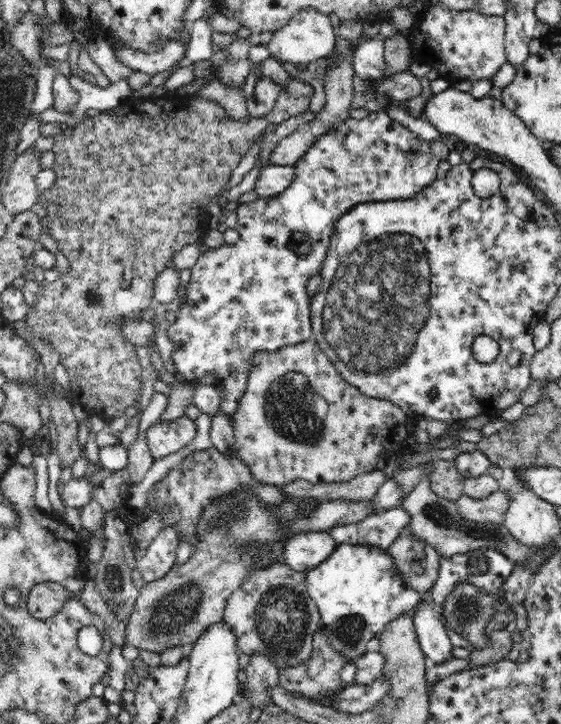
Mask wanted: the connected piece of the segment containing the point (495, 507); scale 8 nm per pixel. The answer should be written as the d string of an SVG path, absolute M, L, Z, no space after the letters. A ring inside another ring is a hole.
M499 489L481 499L464 495L455 501L458 511L464 519L502 525L504 524L504 514L508 510L508 502L510 502L508 491Z

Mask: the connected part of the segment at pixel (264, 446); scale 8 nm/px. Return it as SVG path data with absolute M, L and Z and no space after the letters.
M314 339L296 346L286 346L272 353L260 353L254 357L254 361L250 364L250 374L248 374L245 393L239 400L231 425L233 426L235 451L250 469L250 474L256 478L260 485L275 485L278 488L300 480L316 485L332 482L344 483L353 480L355 476L376 470L376 464L382 462L380 456L390 456L394 444L405 447L406 438L413 433L413 426L408 414L400 409L396 403L363 395L355 386L348 384L334 369L332 362L324 355Z

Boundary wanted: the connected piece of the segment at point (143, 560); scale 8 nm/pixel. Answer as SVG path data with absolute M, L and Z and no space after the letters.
M166 527L158 532L152 544L141 551L137 560L137 568L146 583L162 578L176 563L179 540L172 527Z

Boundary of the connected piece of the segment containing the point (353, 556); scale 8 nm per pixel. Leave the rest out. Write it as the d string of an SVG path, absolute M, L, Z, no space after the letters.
M341 544L330 553L330 556L305 572L307 591L316 603L321 614L322 627L338 655L344 656L348 662L366 652L366 644L386 628L389 622L400 617L404 612L410 612L421 600L421 593L406 587L396 563L388 551L370 545Z

